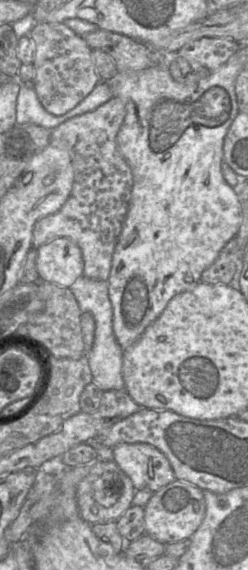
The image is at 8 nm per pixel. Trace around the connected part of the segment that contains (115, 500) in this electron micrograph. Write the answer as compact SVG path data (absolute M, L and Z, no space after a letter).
M114 461L96 462L77 487L76 499L80 516L90 525L117 521L132 506L135 492L131 479Z

